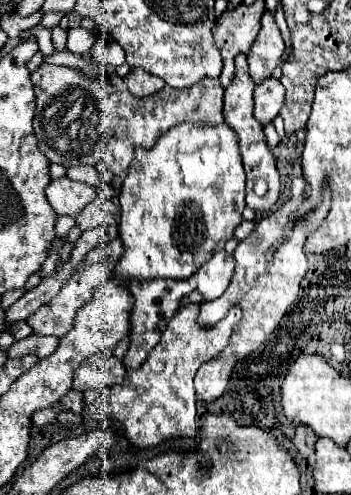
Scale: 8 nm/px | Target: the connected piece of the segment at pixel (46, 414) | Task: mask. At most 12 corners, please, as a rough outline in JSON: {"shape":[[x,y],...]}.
{"shape":[[58,403],[32,415],[32,425],[42,427],[58,417],[64,407]]}

